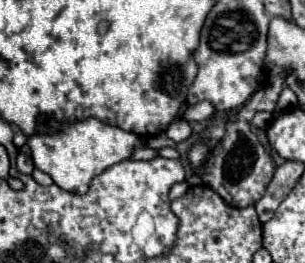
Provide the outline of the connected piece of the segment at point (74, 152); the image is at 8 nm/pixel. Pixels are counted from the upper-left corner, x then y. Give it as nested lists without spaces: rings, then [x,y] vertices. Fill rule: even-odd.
[[[88,117],[82,121],[64,121],[54,133],[34,133],[28,139],[28,147],[32,151],[34,165],[48,173],[54,183],[72,193],[86,193],[92,177],[100,175],[114,163],[128,159],[130,153],[142,145],[142,139],[134,133],[122,131],[118,127],[106,125],[96,117]]]

